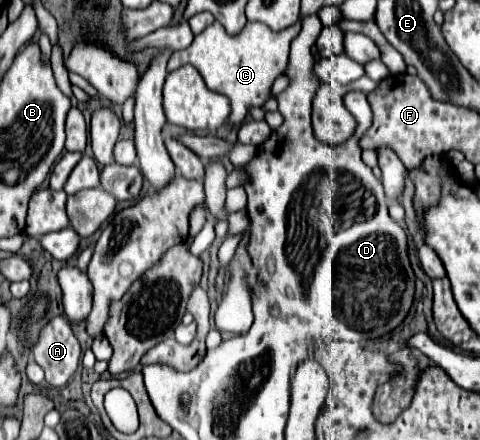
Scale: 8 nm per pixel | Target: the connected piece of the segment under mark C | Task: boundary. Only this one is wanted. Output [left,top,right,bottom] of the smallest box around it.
[168,21,300,129]

